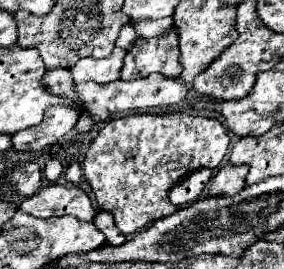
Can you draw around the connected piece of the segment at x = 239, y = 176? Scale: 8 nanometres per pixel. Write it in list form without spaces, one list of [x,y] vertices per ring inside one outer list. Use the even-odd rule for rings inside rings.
[[[231,163],[223,165],[209,183],[209,195],[227,197],[239,193],[245,187],[247,173],[249,173],[247,165],[231,165]]]

